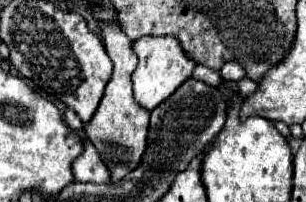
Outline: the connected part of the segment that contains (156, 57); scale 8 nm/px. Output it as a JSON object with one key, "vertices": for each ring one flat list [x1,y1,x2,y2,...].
{"vertices":[[171,35,165,37,141,37,133,43,133,49,139,57,139,65,133,73,133,89,135,89,135,99,139,105,145,109,155,109,159,103,163,103,169,95,175,93,175,89,185,83,195,69,195,61,183,51,179,41]]}

